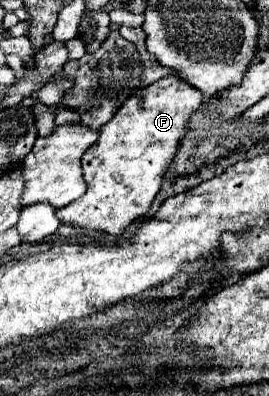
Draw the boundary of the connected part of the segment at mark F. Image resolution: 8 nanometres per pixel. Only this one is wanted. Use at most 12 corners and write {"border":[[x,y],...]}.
{"border":[[139,89],[83,155],[59,221],[119,235],[141,219],[203,95]]}

